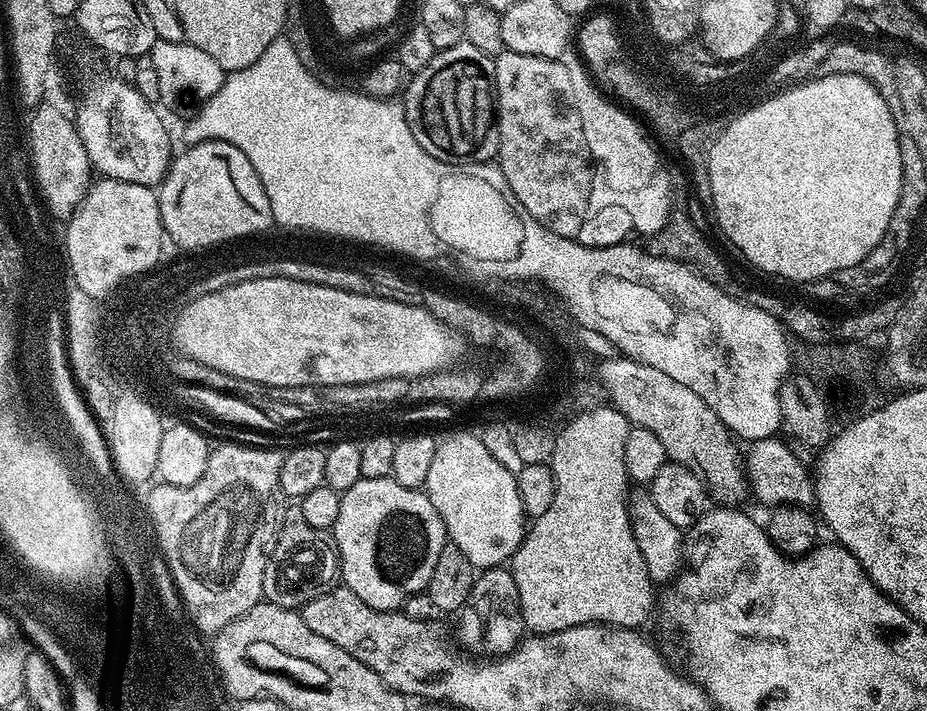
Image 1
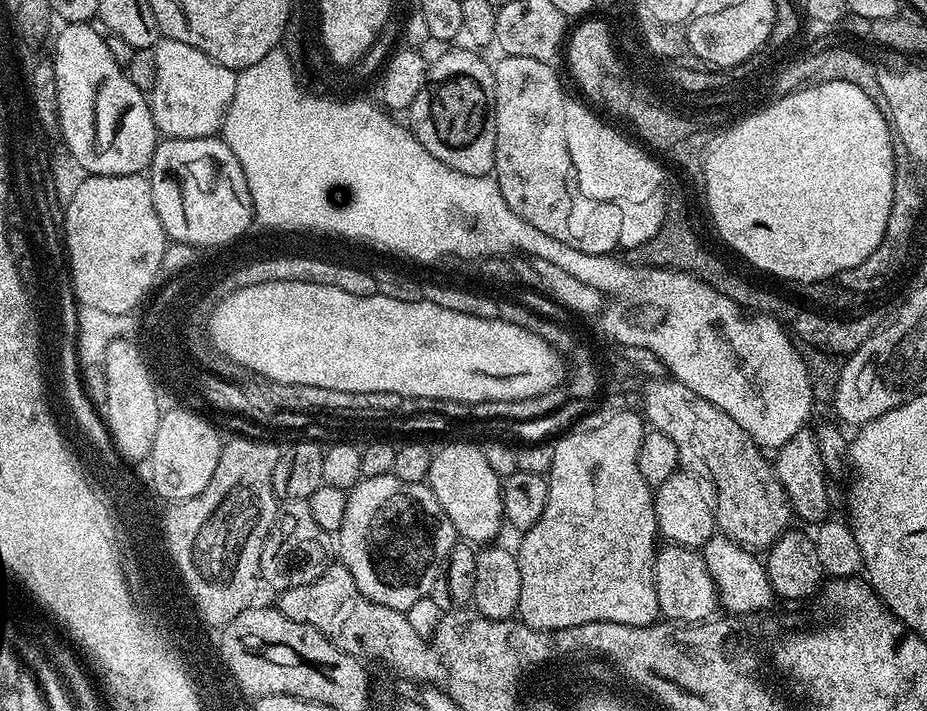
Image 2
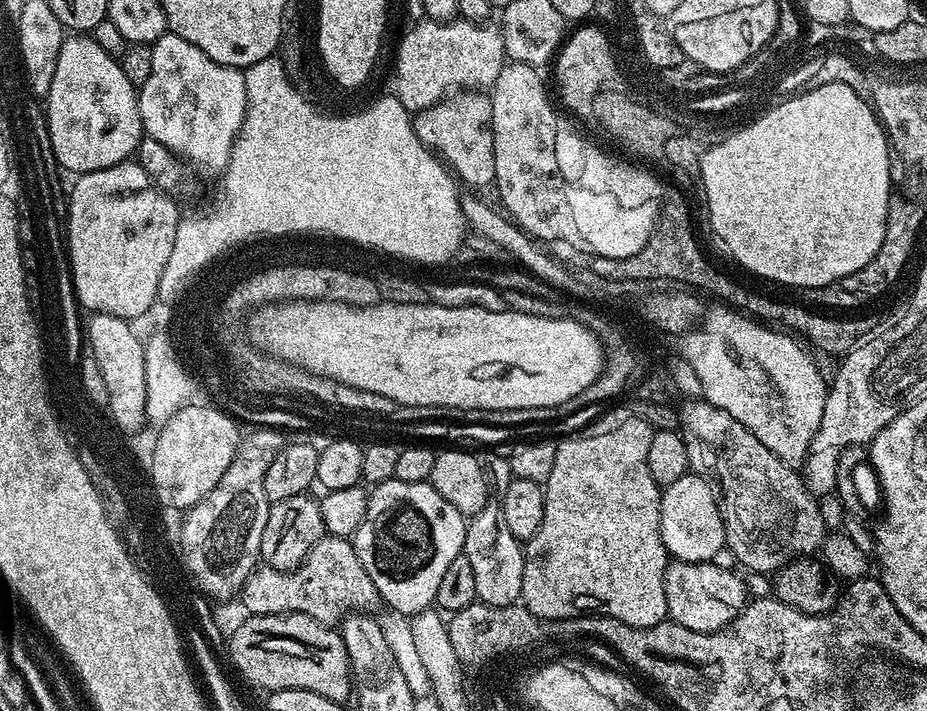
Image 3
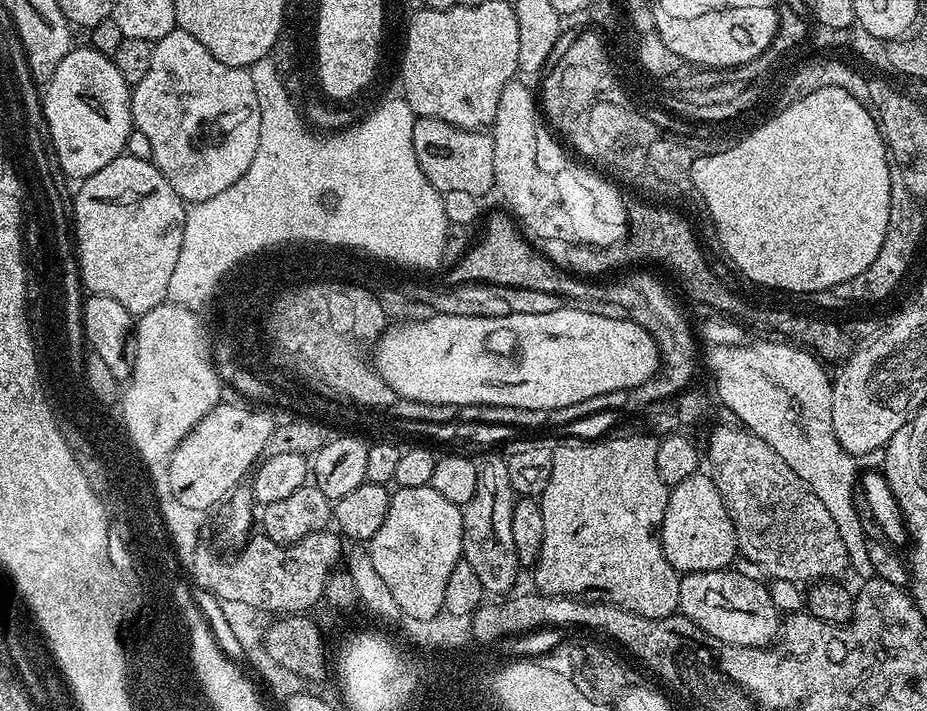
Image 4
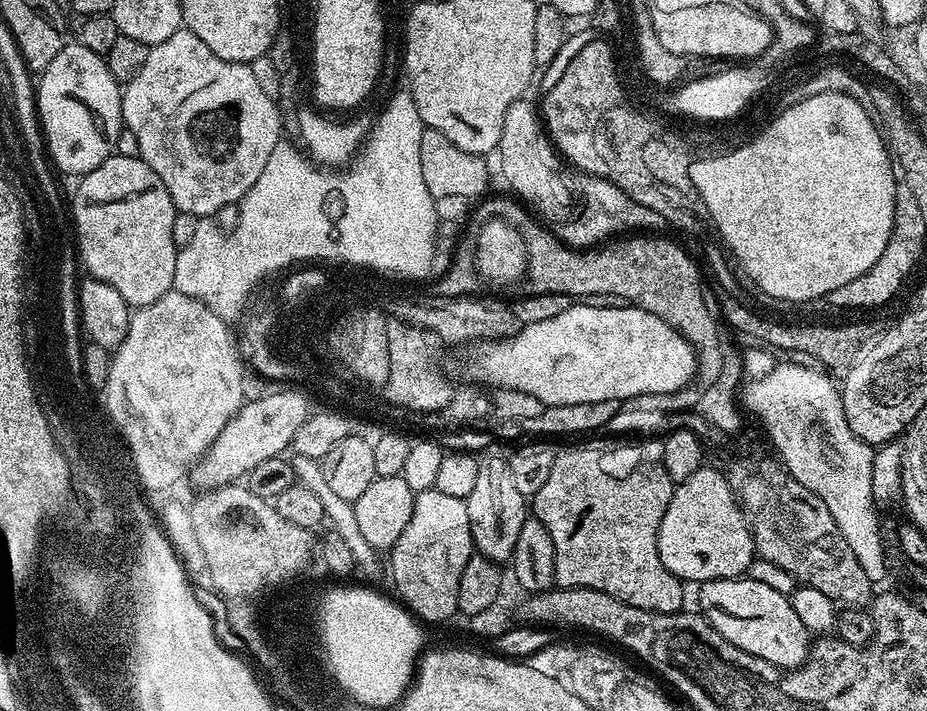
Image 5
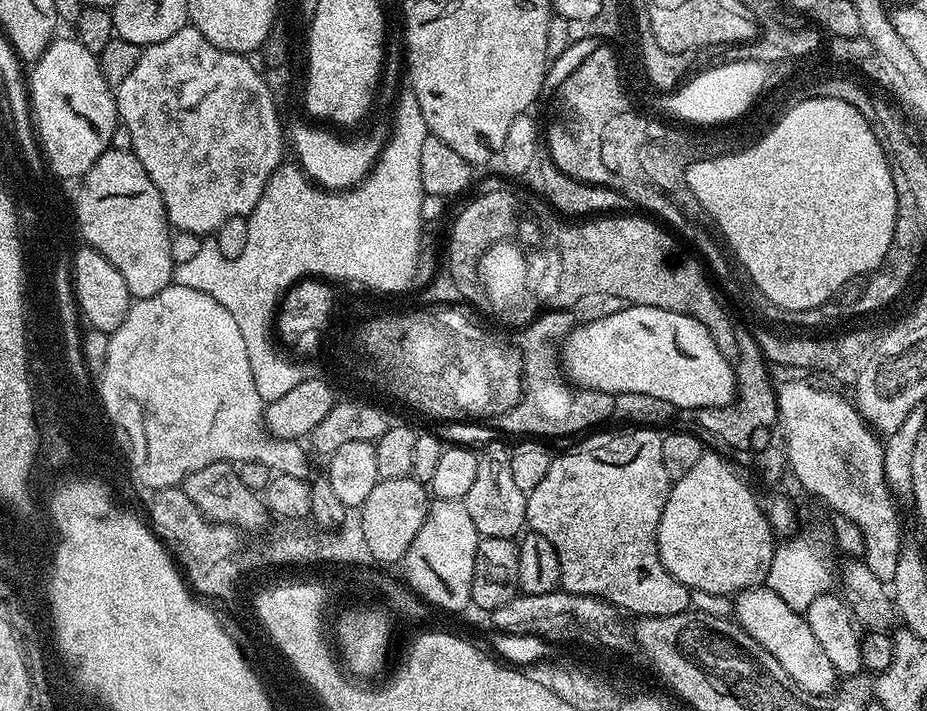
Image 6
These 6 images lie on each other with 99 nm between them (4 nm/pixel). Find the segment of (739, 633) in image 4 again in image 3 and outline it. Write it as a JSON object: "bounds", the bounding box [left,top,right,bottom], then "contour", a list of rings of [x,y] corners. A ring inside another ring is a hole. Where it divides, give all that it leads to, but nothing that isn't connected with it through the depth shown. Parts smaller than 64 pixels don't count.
{"bounds":[664,560,750,632],"contour":[[[672,560],[664,575],[664,585],[668,620],[673,624],[686,626],[686,630],[717,632],[735,625],[740,612],[750,599],[745,581],[739,580],[730,569],[723,568],[720,562],[699,564]]]}

